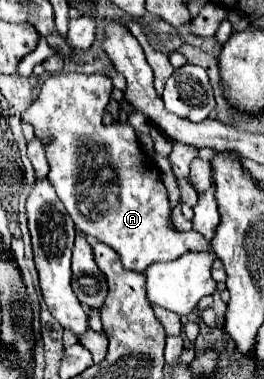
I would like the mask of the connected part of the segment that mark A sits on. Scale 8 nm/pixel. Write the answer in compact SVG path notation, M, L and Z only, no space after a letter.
M58 74L44 82L34 104L22 114L22 118L34 126L34 134L44 142L46 158L50 164L48 180L58 192L70 218L86 236L114 248L120 254L122 264L136 272L144 272L154 262L172 262L186 252L208 250L210 244L200 234L174 232L168 228L172 208L166 188L160 180L158 166L154 166L152 160L148 164L148 154L140 148L134 128L124 122L102 122L104 108L110 102L112 90L112 80L104 74Z

